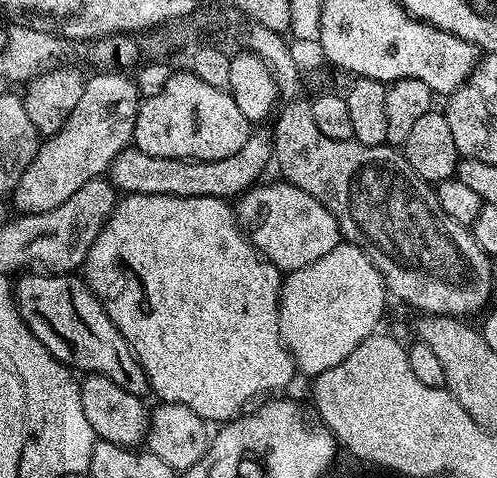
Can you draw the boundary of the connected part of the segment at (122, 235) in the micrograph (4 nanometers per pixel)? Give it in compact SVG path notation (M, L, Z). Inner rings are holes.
M125 193L109 212L95 240L90 244L82 265L82 277L92 295L102 304L106 316L110 316L120 335L128 341L128 347L135 352L136 359L147 373L151 393L156 393L157 399L177 402L190 408L208 424L226 422L241 409L239 406L247 398L252 398L263 390L277 391L274 389L286 385L292 374L297 373L296 365L285 349L284 342L280 339L280 329L277 328L281 271L277 270L272 262L261 257L245 235L244 238L240 235L233 209L231 212L226 203L228 202L221 198L179 198L173 194Z

